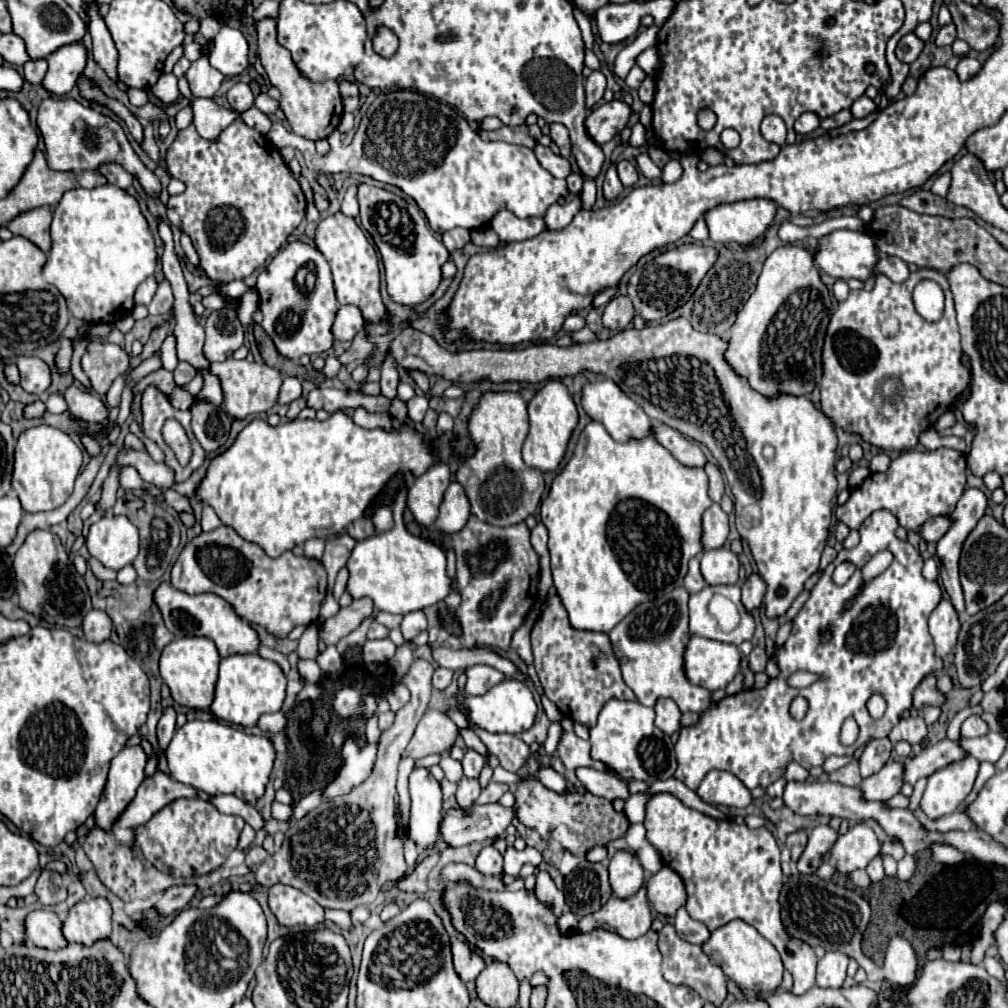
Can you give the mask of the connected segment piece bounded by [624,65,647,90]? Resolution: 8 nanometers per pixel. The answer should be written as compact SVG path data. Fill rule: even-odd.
M635 65L630 70L624 81L629 88L637 90L637 88L641 86L641 82L645 80L645 76L647 76L647 74L645 74L645 72L643 72L639 66Z

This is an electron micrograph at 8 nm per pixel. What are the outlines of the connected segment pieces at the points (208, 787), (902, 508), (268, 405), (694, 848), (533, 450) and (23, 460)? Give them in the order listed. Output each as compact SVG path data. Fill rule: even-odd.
M189 720L175 732L165 756L169 772L177 782L189 784L211 796L235 794L255 804L255 800L265 792L275 752L273 744L265 736L253 736L217 720Z
M941 447L934 451L907 450L897 456L889 470L883 474L871 474L861 486L857 486L849 500L837 508L835 516L849 528L859 528L863 520L877 508L893 512L905 530L919 530L929 518L951 514L957 500L965 490L965 454Z
M227 358L225 362L213 362L207 368L213 376L219 378L221 382L221 390L223 390L223 404L229 416L233 418L247 418L251 414L259 414L259 412L267 412L275 406L277 402L277 390L281 388L283 376L267 366L267 364L257 364L257 362L249 362L249 360L235 360L235 358Z
M665 792L651 796L643 824L647 828L647 840L655 846L663 864L673 868L685 882L685 908L693 920L703 922L709 930L735 918L745 920L779 952L783 966L793 976L791 992L795 996L801 996L815 986L817 956L813 948L807 942L791 938L781 922L781 854L773 834L765 826L749 830L733 820L705 816Z
M549 380L543 390L539 390L535 394L535 398L529 402L529 434L527 440L523 444L523 460L527 466L537 468L541 472L553 472L557 470L557 466L561 464L569 438L573 434L573 430L577 428L579 422L579 414L575 408L575 402L567 390L567 386L561 380Z
M35 426L21 432L15 446L15 464L11 488L17 492L21 506L25 512L45 512L55 510L73 492L73 482L81 470L83 450L71 440L69 434L51 428L51 426Z

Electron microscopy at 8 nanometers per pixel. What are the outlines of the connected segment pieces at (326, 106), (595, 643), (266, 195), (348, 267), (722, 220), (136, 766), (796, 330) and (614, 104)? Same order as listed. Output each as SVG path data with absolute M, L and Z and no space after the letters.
M273 18L257 22L257 46L259 46L261 64L271 84L281 90L281 110L285 112L287 122L291 124L291 130L297 136L303 136L309 140L327 138L337 128L343 114L343 104L341 104L337 82L335 80L313 82L305 78L299 72L299 68L293 64L289 50L277 42L277 22Z
M557 594L551 596L549 606L537 620L531 632L531 646L535 656L535 670L545 688L545 696L573 722L593 728L601 706L609 698L635 700L633 690L623 682L619 660L611 648L611 640L601 632L581 632L569 626L569 618Z
M235 120L221 132L215 140L205 140L199 136L195 126L187 126L167 148L165 162L171 178L185 184L185 192L171 196L167 202L167 220L177 220L177 226L187 232L199 254L199 266L205 276L219 282L233 282L251 276L265 260L285 244L289 234L305 218L305 196L299 182L293 178L289 166L283 162L281 154L275 154L275 146L257 130L245 126L245 122Z
M337 212L337 214L321 220L321 224L317 226L317 234L315 234L315 246L319 248L319 252L325 256L325 260L331 266L335 294L337 294L339 304L357 306L367 324L391 320L391 316L385 316L387 308L379 294L379 264L377 264L375 248L371 246L365 232L351 216Z
M755 198L733 204L721 204L705 214L709 236L715 244L747 244L763 236L777 214L773 200Z
M125 746L113 758L111 770L109 770L109 778L107 778L107 784L105 784L105 790L103 790L103 796L101 796L101 802L97 804L97 810L95 810L95 826L97 828L101 828L105 832L109 832L113 828L117 818L123 814L123 810L133 800L137 786L143 782L143 778L145 778L145 764L147 764L147 758L145 758L145 752L143 752L141 746Z
M781 246L777 248L763 264L759 274L755 292L749 296L745 306L737 312L737 320L729 328L725 360L735 370L735 374L743 376L749 386L767 396L791 394L791 396L811 396L811 392L819 386L823 376L821 350L825 340L825 330L829 318L833 314L833 302L827 286L821 282L819 268L815 264L815 250L803 246Z
M611 100L601 106L597 106L587 116L587 132L597 144L609 142L615 134L619 134L631 116L631 106L623 100Z

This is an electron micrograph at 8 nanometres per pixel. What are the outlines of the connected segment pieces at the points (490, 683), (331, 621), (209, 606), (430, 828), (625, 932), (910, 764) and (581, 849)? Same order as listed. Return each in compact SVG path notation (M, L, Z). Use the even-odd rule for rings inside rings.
M487 664L469 666L465 670L465 676L467 676L465 692L471 694L471 696L481 696L487 690L491 690L495 684L499 684L501 680L505 680L505 674L503 672L499 672L493 666L487 666Z
M369 598L353 600L351 606L341 608L333 618L327 618L323 626L319 626L319 638L327 646L337 644L343 636L351 634L367 616L373 616L373 602Z
M161 582L157 590L153 592L153 602L161 610L163 622L175 634L175 638L185 638L185 636L211 638L221 658L227 658L233 654L257 652L259 648L257 632L245 620L237 618L237 614L233 614L233 608L223 598L217 598L215 594L193 594L191 596L187 592L173 588L169 582Z
M419 768L413 770L409 776L409 794L411 822L407 834L417 846L431 848L439 838L439 828L443 820L441 786L427 768Z
M645 886L631 898L621 900L611 896L609 902L599 910L579 920L579 932L591 932L595 928L611 930L623 938L639 938L651 928L653 914L647 904Z
M941 740L935 746L925 746L919 756L913 760L907 760L905 766L905 782L915 784L919 778L927 778L933 772L949 766L951 762L963 760L967 752L961 748L957 740Z
M527 776L515 790L517 796L517 818L527 826L539 832L543 840L557 840L561 846L569 846L569 852L585 858L587 850L599 844L607 844L613 838L619 838L627 832L629 822L625 814L619 814L613 810L611 802L599 796L593 796L589 792L575 792L569 794L557 794L553 790L547 790L535 776Z

